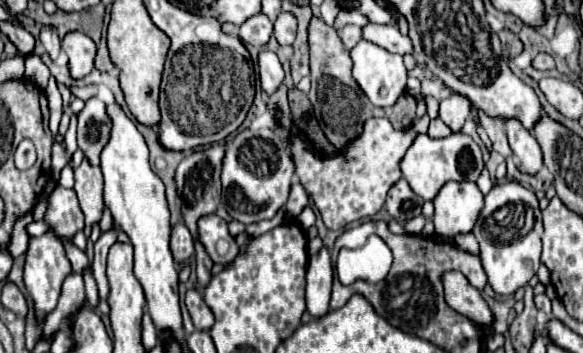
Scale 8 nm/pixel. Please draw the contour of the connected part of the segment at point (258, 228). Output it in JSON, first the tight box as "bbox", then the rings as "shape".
{"bbox":[245,209,283,239],"shape":[[[283,209],[271,219],[271,221],[259,221],[259,223],[253,223],[253,225],[247,225],[245,227],[245,233],[247,235],[251,235],[251,239],[255,239],[255,235],[263,235],[263,233],[267,233],[267,231],[271,231],[271,229],[275,229],[281,221],[283,221]]]}

